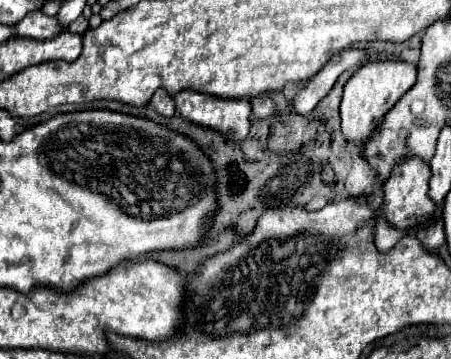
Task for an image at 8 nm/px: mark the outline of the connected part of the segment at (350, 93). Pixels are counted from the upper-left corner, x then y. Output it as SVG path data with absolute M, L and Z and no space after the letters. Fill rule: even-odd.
M369 61L361 65L345 83L341 99L341 131L353 145L365 143L385 113L405 95L417 79L417 65L405 61Z

